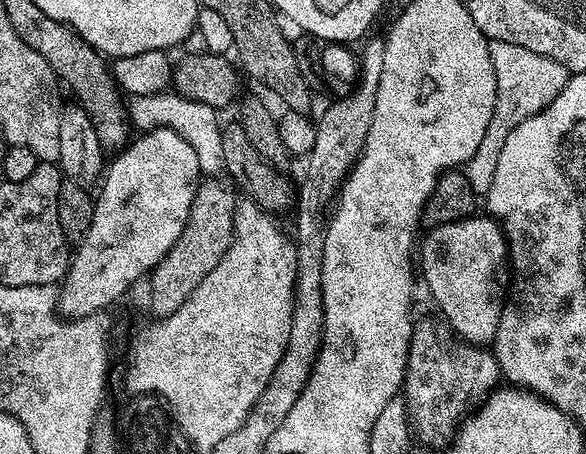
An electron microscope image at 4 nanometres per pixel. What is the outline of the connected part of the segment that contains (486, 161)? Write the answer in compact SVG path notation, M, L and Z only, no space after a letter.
M491 41L490 65L494 65L494 77L496 78L496 104L494 105L494 117L490 117L490 126L486 129L486 137L482 137L482 145L474 152L474 157L466 161L462 172L466 181L476 197L486 197L490 193L490 185L494 185L494 169L498 169L498 153L502 153L502 145L506 145L506 137L526 117L534 117L562 89L570 78L570 72L558 61L546 57L542 53L533 53L531 49L522 49L522 45L510 45L510 41Z

